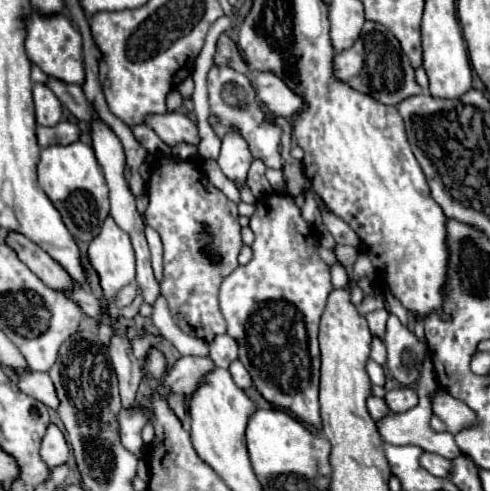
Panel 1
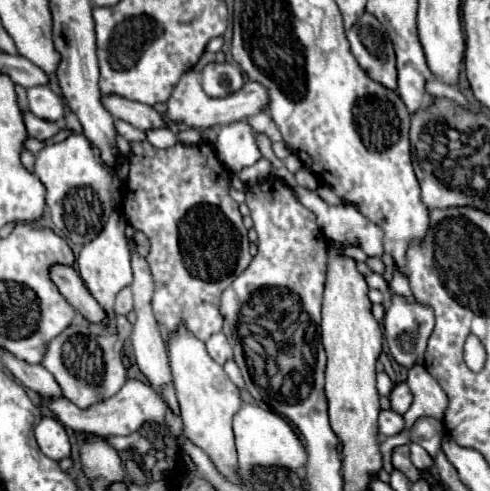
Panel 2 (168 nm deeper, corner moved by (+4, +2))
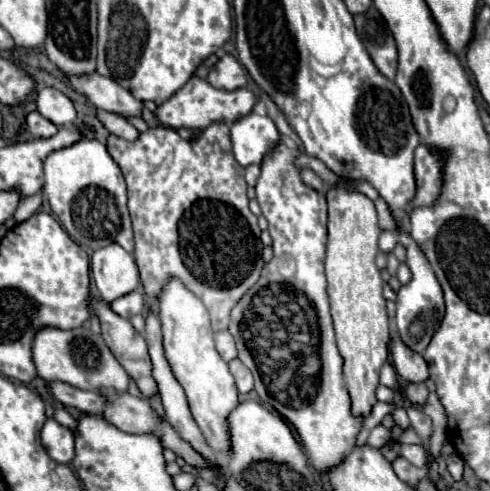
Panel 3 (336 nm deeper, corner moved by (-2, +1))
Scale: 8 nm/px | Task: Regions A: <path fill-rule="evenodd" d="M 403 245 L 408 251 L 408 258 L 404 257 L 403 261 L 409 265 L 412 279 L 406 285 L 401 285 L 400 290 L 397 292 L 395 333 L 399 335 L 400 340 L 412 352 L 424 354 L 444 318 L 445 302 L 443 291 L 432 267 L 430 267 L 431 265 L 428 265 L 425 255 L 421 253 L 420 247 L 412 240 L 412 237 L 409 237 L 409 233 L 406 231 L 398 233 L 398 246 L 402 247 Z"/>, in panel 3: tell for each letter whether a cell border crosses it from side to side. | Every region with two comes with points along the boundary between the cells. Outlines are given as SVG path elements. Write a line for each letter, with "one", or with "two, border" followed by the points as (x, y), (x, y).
A: one

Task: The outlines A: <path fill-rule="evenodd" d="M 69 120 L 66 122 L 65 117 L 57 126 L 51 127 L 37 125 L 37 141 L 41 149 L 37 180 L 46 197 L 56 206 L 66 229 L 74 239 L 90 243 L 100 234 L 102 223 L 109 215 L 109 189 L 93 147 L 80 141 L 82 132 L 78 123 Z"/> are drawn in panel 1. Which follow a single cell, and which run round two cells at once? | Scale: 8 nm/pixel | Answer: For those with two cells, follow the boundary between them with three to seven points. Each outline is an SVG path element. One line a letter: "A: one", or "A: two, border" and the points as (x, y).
A: two, border (79, 140), (77, 139), (66, 145), (48, 145), (40, 148)

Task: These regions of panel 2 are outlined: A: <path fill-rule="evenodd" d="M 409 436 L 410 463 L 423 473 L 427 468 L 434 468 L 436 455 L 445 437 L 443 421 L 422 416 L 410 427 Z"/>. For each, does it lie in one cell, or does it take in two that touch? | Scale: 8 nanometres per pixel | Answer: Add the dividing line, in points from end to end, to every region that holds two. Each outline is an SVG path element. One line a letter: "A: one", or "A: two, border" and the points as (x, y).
A: two, border (410, 441), (417, 443), (434, 459)

